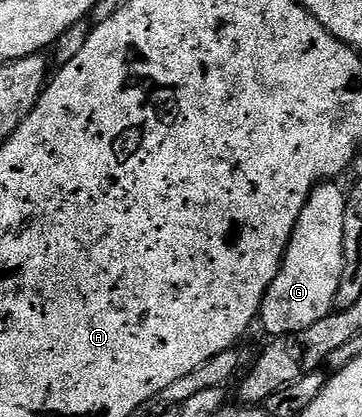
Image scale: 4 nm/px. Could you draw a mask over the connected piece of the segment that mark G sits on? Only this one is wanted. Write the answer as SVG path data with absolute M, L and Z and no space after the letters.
M318 183L311 191L303 211L293 228L289 245L285 248L285 258L281 261L281 270L275 275L269 290L261 304L259 325L269 332L270 338L291 335L319 323L319 319L334 312L339 291L339 279L343 275L343 211L345 210L346 190L337 183Z

